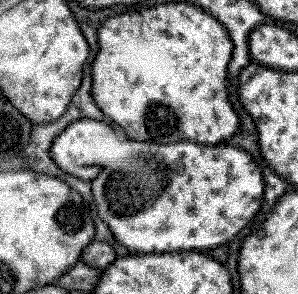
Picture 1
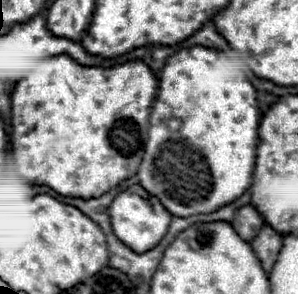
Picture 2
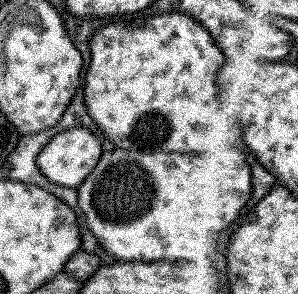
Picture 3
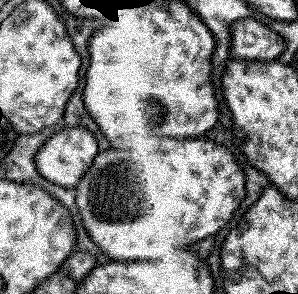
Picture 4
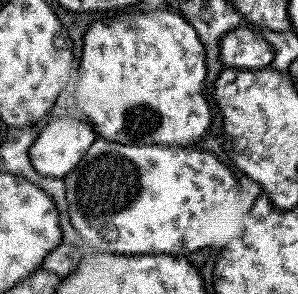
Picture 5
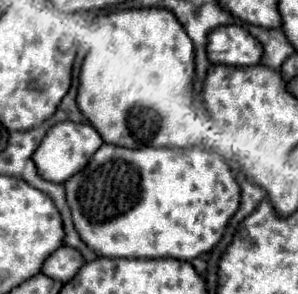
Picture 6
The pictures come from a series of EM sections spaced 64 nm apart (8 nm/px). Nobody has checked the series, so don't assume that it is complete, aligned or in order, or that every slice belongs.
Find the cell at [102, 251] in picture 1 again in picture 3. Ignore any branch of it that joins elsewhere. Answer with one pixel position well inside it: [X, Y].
[83, 265]

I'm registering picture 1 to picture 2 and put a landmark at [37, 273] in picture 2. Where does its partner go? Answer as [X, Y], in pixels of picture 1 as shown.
[7, 57]

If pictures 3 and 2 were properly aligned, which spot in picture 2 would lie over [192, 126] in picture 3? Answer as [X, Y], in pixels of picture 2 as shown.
[127, 100]

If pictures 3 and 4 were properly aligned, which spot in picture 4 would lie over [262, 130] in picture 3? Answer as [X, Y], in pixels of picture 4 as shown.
[260, 130]

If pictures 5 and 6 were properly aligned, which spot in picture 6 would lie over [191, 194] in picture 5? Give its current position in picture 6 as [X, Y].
[197, 198]

